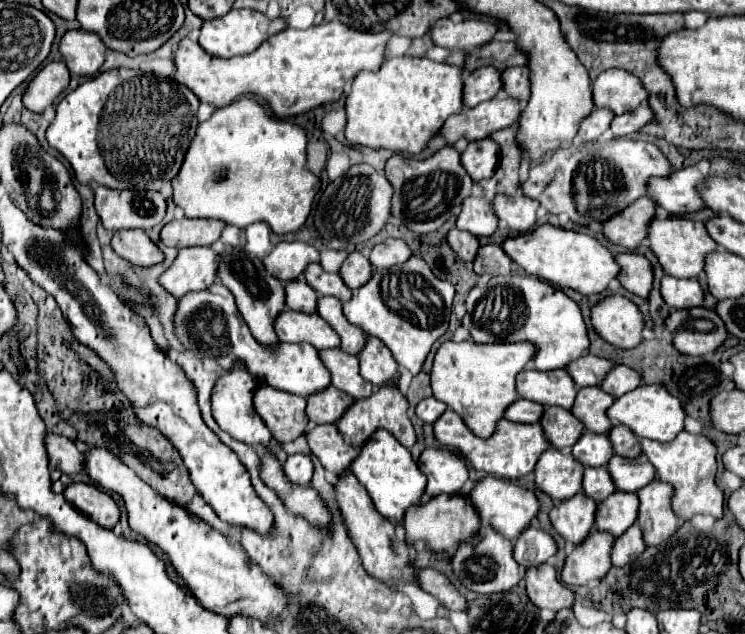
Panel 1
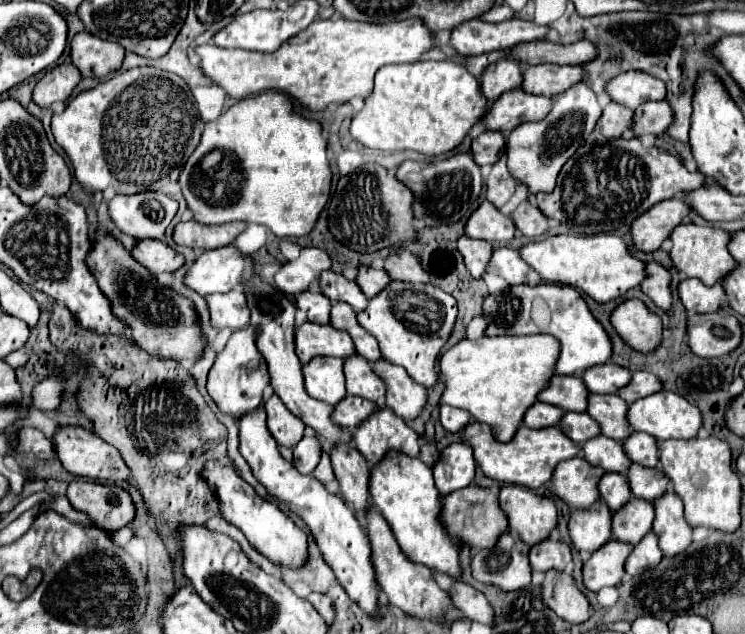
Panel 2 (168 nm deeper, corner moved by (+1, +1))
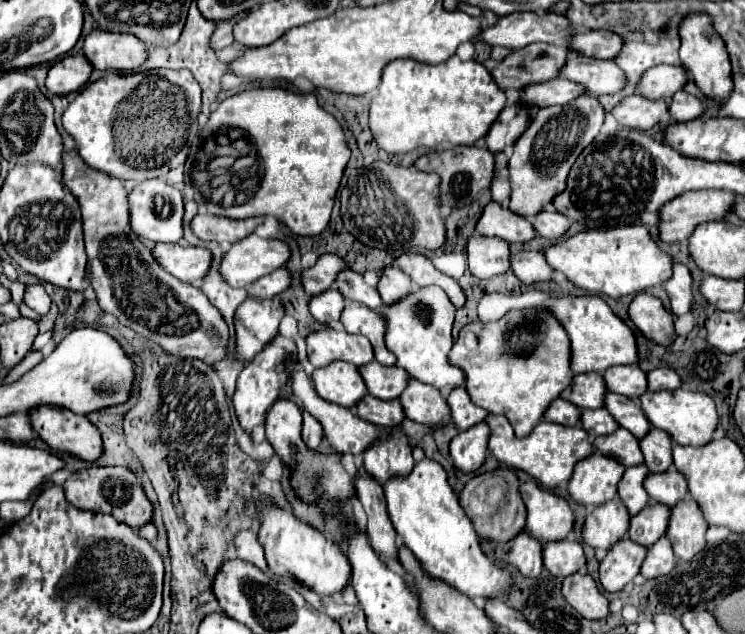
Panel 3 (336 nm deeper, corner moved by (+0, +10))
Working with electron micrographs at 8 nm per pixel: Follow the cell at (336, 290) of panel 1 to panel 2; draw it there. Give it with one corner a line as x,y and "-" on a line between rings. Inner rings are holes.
323,271
321,277
319,277
319,289
331,301
345,301
345,303
349,303
357,313
363,311
363,307
367,307
367,297
359,291
357,283
345,279
339,273

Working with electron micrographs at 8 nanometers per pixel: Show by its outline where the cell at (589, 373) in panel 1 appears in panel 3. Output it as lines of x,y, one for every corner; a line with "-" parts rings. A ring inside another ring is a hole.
614,366
612,370
604,372
604,380
610,392
626,398
640,398
648,392
646,374
638,366

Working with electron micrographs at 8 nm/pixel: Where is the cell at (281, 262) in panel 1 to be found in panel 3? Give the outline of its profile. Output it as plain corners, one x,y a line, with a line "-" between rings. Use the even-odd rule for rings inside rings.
324,254
320,256
320,260
304,270
302,280
304,280
304,290
308,296
318,296
330,288
334,288
336,278
340,272
344,272
348,266
346,262
342,262
336,254

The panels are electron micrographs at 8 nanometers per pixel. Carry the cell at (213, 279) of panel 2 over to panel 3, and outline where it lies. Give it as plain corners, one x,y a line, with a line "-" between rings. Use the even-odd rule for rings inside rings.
256,234
232,244
224,254
220,272
234,288
248,288
258,278
284,266
290,258
290,246
282,240
264,240

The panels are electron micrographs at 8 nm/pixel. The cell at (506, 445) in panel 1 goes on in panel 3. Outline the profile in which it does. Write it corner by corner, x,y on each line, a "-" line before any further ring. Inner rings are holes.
490,414
486,418
486,424
492,430
492,436
488,442
492,456
496,456
500,462
508,464
510,468
528,472
532,478
536,478
546,488
556,488
560,482
568,482
572,478
576,462
588,458
594,452
586,430
582,430
578,426
566,428
566,426
552,424
552,422
540,422
532,430
532,434
528,434
526,438
516,438
508,418
504,418
504,416

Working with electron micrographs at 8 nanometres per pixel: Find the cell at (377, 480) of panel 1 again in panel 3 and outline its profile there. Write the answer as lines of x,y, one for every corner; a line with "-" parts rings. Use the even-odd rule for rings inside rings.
424,458
414,466
408,478
390,478
384,484
384,494
394,530
402,536
404,546
414,554
430,578
444,580
468,598
506,598
514,586
512,574
506,568
498,568
482,552
480,536
460,508
458,496
448,484
446,472
438,462

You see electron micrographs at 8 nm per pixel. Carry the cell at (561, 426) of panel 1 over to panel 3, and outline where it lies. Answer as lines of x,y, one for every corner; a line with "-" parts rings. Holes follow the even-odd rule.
600,408
600,410
582,410
580,424
582,424
584,430
588,430
590,438
612,434
614,430
618,430
616,420
612,418
612,414
606,408

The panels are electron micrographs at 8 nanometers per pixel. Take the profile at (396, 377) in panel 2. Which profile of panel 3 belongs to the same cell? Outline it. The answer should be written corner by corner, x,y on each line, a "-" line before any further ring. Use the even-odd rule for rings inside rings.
412,378
412,386
404,390
404,398
400,402
404,406
406,418
430,426
432,430
446,426
452,420
446,398
436,388
422,384
414,378

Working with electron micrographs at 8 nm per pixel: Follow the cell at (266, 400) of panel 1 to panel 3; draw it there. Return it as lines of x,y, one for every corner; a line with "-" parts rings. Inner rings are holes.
278,398
266,416
266,438
272,444
274,452
280,456
280,460
290,468
290,484
292,484
294,496
308,504
316,504
324,508
324,512
332,512
332,508
352,498
354,494
352,478
340,464
338,452
334,452
334,458
322,458
318,450
310,450
302,442
300,426
302,426
302,412
294,404
294,400

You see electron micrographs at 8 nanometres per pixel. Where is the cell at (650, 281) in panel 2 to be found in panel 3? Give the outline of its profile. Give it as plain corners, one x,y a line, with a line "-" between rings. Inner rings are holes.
684,264
674,266
674,278
672,282
664,284
664,290
670,296
672,312
676,316
688,314
694,306
694,288
692,288
692,274

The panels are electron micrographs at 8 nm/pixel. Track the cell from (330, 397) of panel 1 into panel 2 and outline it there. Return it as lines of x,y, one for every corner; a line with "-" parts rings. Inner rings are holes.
347,395
345,399
341,399
341,403
333,407
331,421
343,429
355,429
363,419
367,419
375,411
375,407
375,403
363,397

